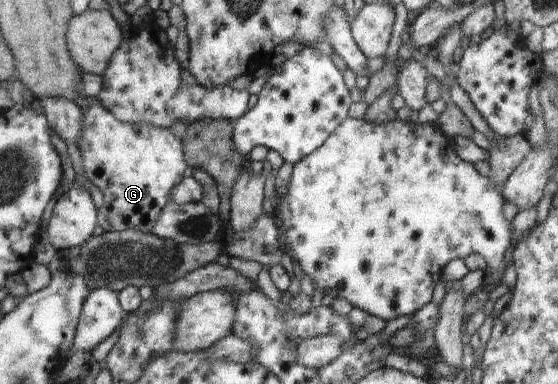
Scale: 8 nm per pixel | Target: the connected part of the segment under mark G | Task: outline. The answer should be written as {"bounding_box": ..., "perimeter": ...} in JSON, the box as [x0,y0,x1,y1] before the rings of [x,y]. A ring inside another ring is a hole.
{"bounding_box":[77,105,189,233],"perimeter":[[[93,105],[83,109],[83,120],[77,146],[82,156],[83,170],[87,180],[101,190],[103,204],[97,209],[98,224],[104,231],[135,229],[151,233],[161,209],[169,202],[172,188],[189,174],[180,137],[169,129],[162,129],[147,123],[129,124],[119,122],[103,106]]]}

